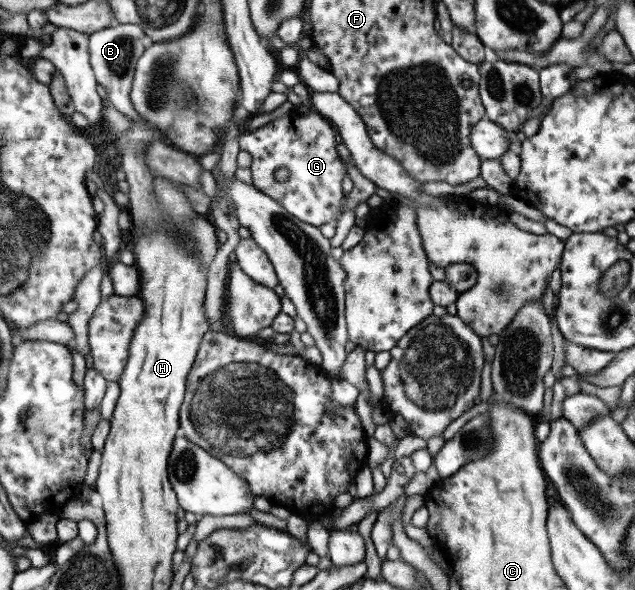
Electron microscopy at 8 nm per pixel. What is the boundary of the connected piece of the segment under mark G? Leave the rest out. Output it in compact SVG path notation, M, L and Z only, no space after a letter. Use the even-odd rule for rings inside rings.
M292 111L288 116L274 118L238 139L239 150L252 157L248 169L251 186L276 201L292 217L317 228L338 219L342 212L344 195L340 181L346 176L346 169L336 154L337 143L335 130L314 111L306 116ZM282 168L287 171L288 180L278 182L274 179L274 172Z

